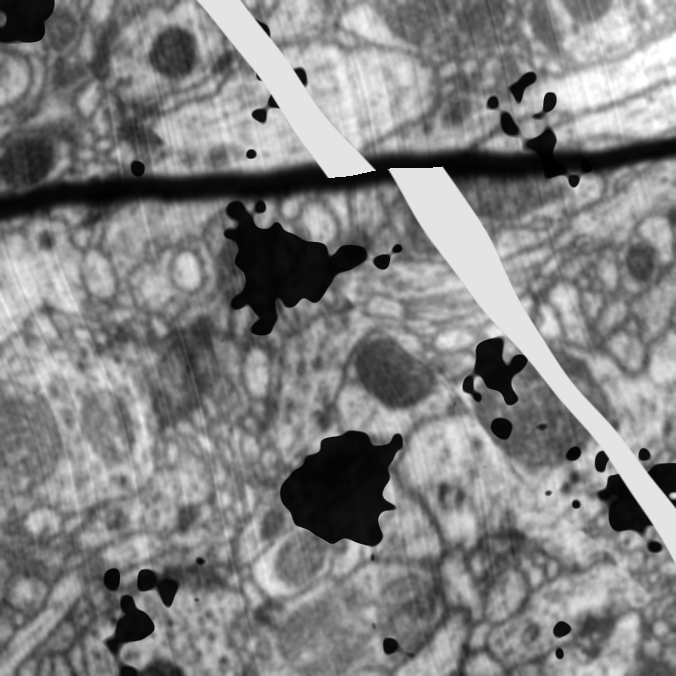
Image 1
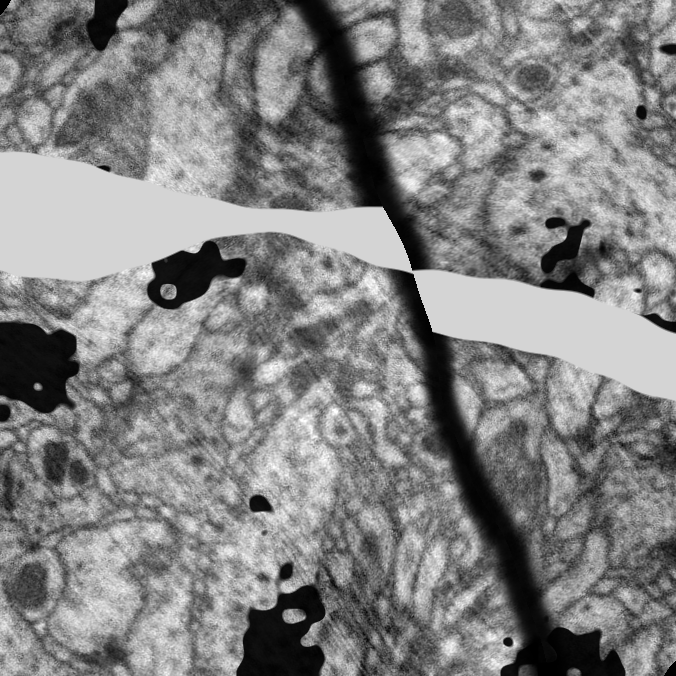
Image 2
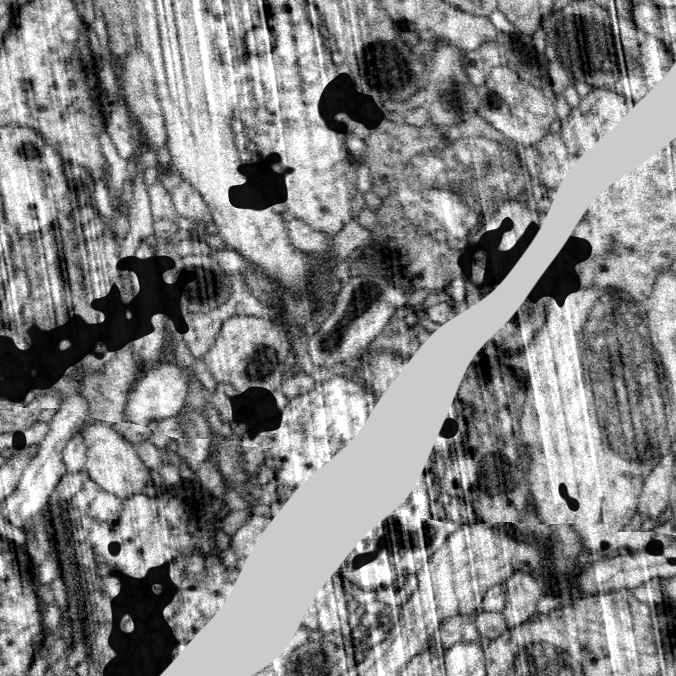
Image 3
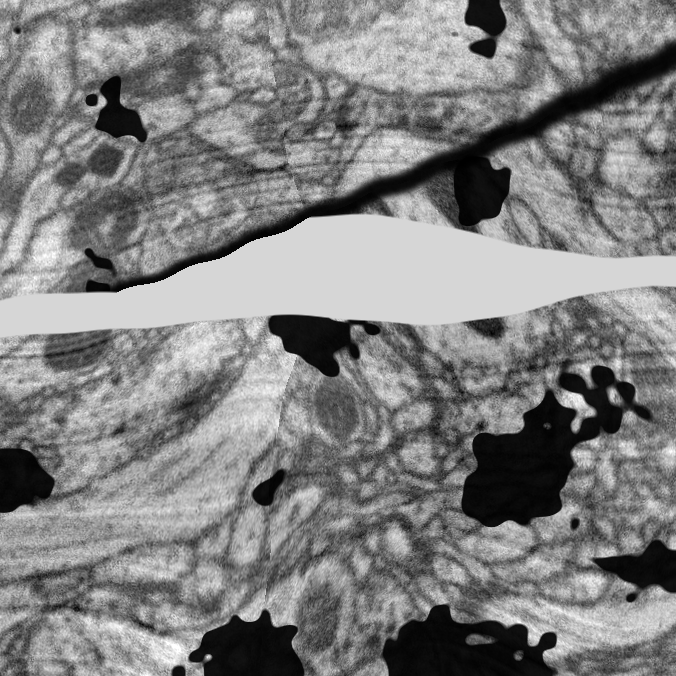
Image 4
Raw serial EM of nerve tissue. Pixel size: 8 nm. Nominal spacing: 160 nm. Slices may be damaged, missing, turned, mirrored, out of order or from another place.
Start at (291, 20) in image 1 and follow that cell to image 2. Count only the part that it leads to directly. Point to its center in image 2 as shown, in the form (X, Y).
(34, 118)

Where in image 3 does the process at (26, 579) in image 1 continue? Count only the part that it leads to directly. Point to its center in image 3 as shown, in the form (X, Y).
(45, 78)

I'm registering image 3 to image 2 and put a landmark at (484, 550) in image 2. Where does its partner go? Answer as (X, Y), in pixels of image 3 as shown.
(120, 214)

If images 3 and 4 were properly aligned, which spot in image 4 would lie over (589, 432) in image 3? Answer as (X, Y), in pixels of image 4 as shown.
(387, 19)

